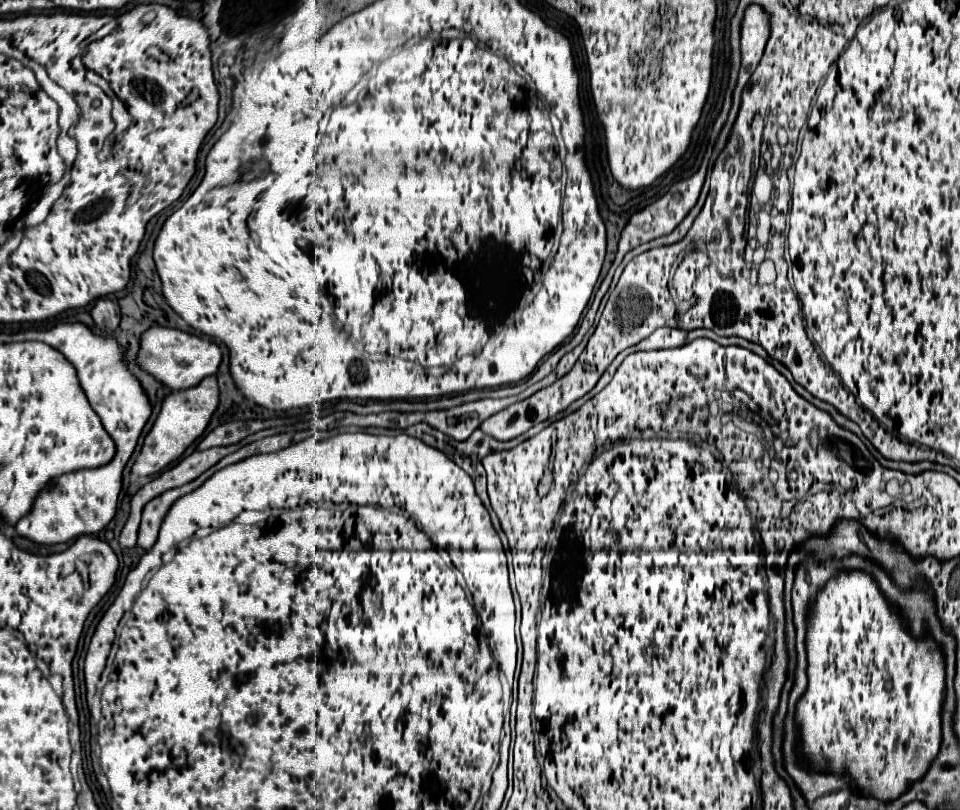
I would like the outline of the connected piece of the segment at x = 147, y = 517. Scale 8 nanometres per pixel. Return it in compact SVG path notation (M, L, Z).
M203 474L203 476L199 476L197 480L193 480L193 482L185 484L185 486L167 490L165 494L157 496L155 500L151 500L151 502L143 508L143 518L141 518L141 528L139 528L139 540L137 540L137 544L139 544L141 548L149 550L149 548L157 542L157 534L159 534L159 528L161 528L161 522L163 522L161 518L165 518L165 514L169 512L171 504L173 504L177 498L181 498L181 496L193 492L195 488L199 488L205 480L207 480L207 476Z

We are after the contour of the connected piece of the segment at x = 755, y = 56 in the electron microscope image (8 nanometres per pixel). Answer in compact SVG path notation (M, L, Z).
M757 4L749 6L741 26L741 72L739 72L747 74L747 80L759 64L769 36L771 36L771 24L767 10Z

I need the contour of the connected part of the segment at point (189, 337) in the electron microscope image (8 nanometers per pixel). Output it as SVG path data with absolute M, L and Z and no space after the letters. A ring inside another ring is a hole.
M149 328L141 336L139 344L141 344L139 366L151 372L159 382L163 382L173 390L185 390L197 386L205 376L215 374L223 360L223 352L215 342L175 328Z

